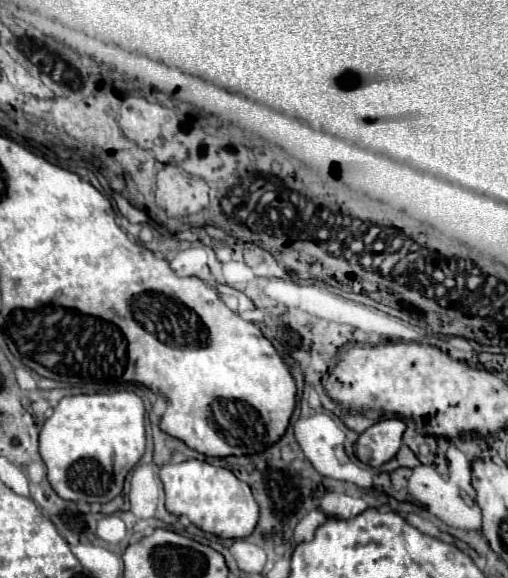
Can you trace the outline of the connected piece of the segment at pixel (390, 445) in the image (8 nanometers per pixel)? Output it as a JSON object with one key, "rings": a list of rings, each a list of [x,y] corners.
{"rings":[[[398,417],[382,419],[376,425],[368,427],[356,441],[356,457],[372,467],[380,467],[382,463],[390,461],[400,445],[406,431],[406,423]]]}

